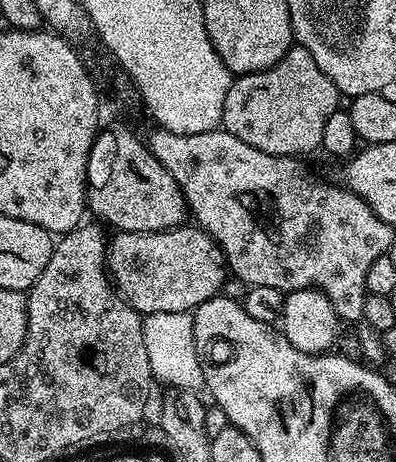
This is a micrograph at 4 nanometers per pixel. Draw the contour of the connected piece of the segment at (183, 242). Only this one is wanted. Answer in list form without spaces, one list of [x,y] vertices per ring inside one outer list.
[[[182,224],[173,230],[146,234],[117,232],[107,242],[107,269],[120,297],[138,314],[192,312],[199,304],[218,297],[227,278],[225,254],[204,229]]]

